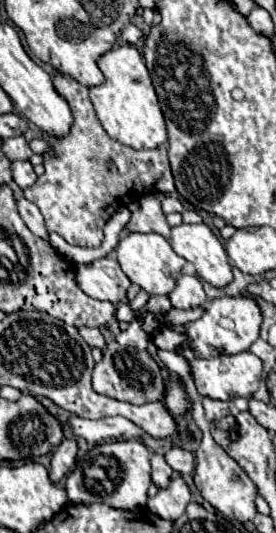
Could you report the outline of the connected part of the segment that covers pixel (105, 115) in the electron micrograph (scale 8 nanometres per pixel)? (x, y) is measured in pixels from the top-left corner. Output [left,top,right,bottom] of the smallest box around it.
[89,44,167,150]

